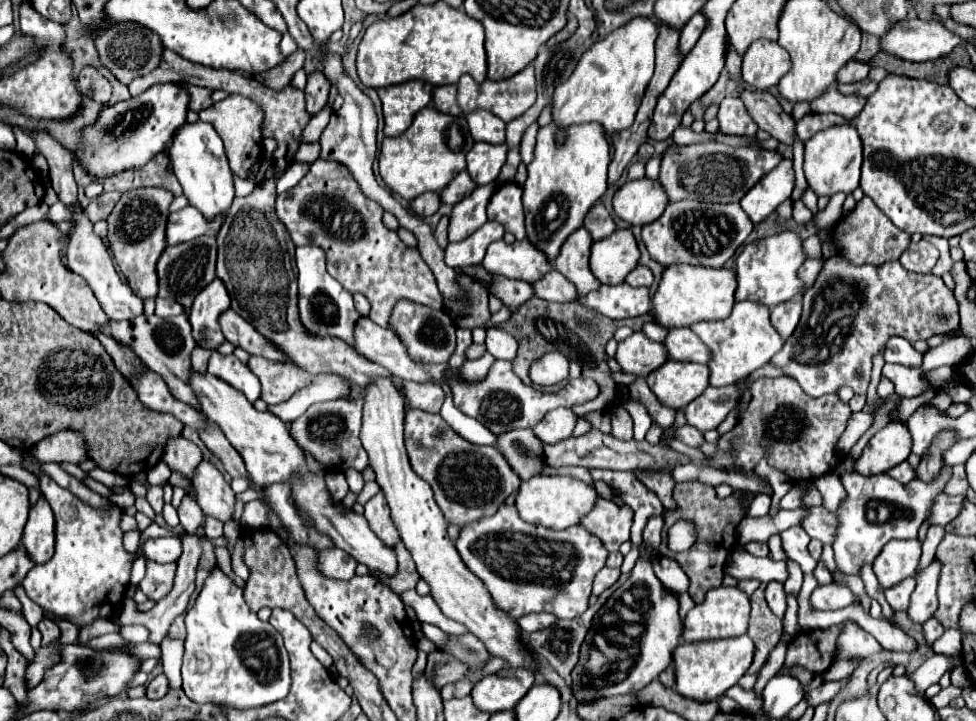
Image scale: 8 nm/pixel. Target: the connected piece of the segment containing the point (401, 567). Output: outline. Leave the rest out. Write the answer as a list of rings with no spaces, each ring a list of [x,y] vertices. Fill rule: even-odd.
[[[402,543],[396,545],[395,552],[398,560],[398,573],[394,577],[387,577],[386,575],[381,575],[379,571],[373,570],[370,571],[370,574],[377,577],[391,589],[394,589],[396,595],[400,595],[406,589],[414,589],[416,583],[418,583],[418,579],[420,579],[420,575],[416,571],[414,559],[412,559],[412,556],[408,553],[408,549]]]

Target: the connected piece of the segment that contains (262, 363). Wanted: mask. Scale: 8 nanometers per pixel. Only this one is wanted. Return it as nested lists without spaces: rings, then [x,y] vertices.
[[[250,357],[248,367],[260,379],[260,399],[266,405],[276,405],[294,395],[300,387],[308,385],[310,373],[288,363],[268,363],[268,359]]]

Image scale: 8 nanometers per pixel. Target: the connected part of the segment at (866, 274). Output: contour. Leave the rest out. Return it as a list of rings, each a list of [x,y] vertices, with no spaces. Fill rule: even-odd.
[[[834,255],[826,259],[814,285],[804,291],[804,309],[800,323],[792,337],[784,343],[782,351],[776,353],[772,363],[778,365],[788,377],[794,377],[810,397],[836,393],[844,385],[852,387],[858,395],[866,395],[872,357],[886,347],[886,341],[892,335],[902,335],[912,341],[926,341],[932,335],[942,335],[956,329],[959,324],[959,305],[954,299],[954,293],[944,285],[940,277],[932,273],[910,273],[900,265],[900,261],[888,261],[880,267],[874,267],[854,265],[848,259]]]

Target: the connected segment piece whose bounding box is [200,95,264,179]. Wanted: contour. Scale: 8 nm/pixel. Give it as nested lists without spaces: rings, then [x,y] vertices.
[[[230,95],[228,99],[214,103],[212,107],[200,111],[200,121],[210,123],[218,131],[220,139],[224,141],[226,157],[230,161],[234,175],[248,179],[252,165],[260,163],[260,157],[262,157],[262,121],[264,121],[262,107],[248,97]]]

